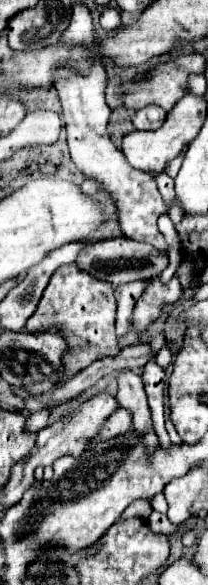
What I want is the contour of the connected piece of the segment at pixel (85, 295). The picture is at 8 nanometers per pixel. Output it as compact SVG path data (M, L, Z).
M68 263L58 267L50 277L50 283L34 315L26 323L26 331L38 331L50 323L62 327L64 339L70 345L70 353L66 355L68 357L66 379L70 379L74 373L88 367L92 361L106 355L116 355L120 351L114 333L114 319L116 319L116 299L112 285L82 271L76 263Z

